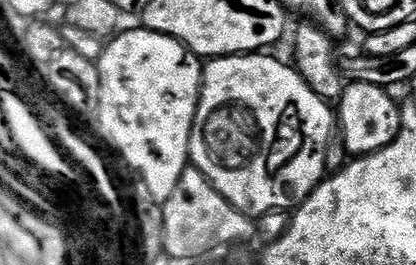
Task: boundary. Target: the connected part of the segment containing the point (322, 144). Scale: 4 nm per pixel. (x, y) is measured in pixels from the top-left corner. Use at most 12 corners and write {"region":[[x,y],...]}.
{"region":[[271,54],[203,64],[190,163],[252,218],[323,183],[337,116]]}

